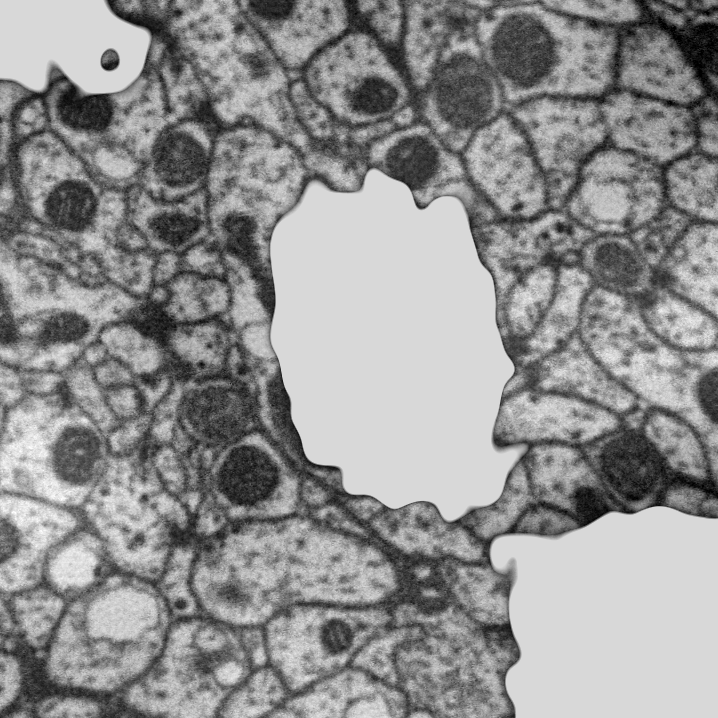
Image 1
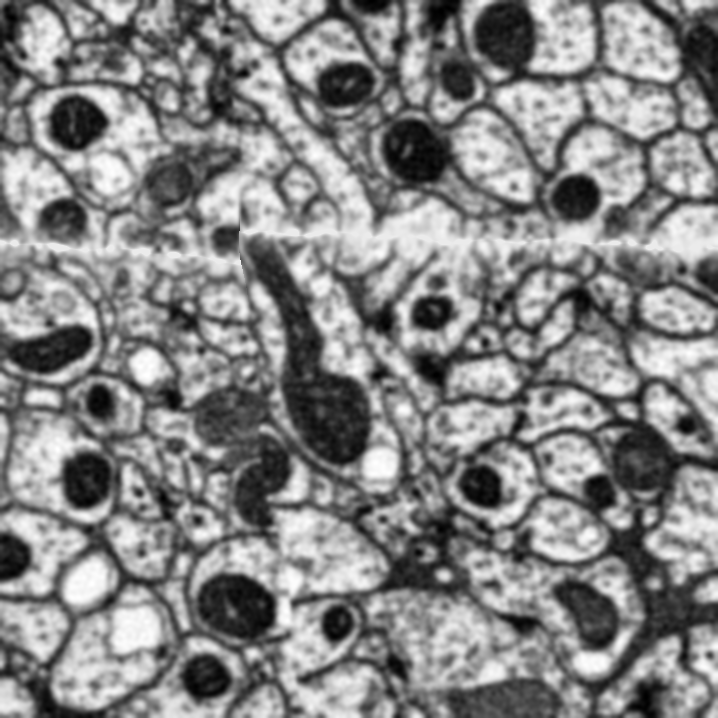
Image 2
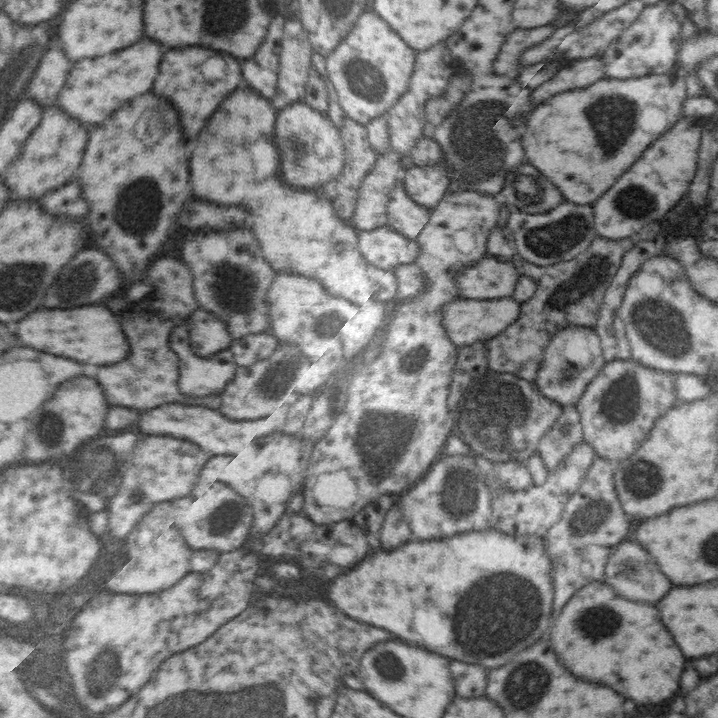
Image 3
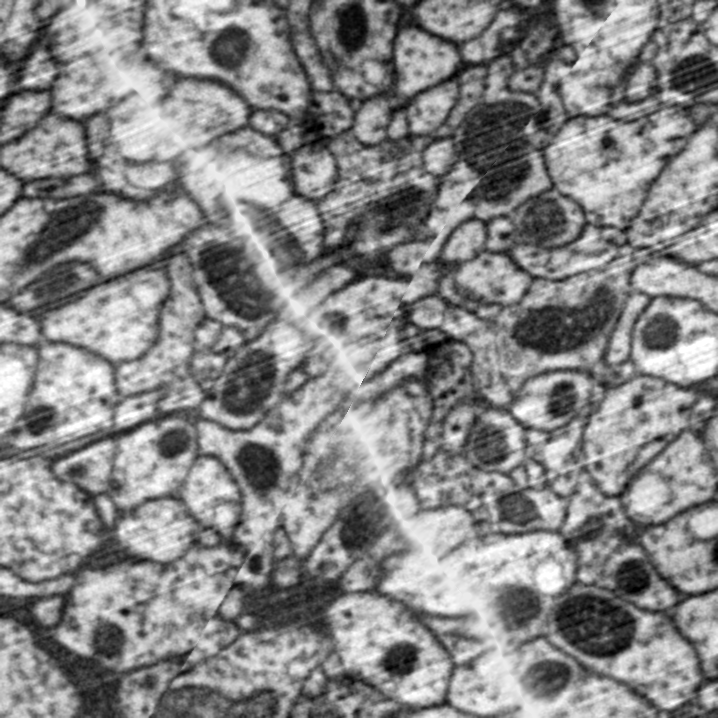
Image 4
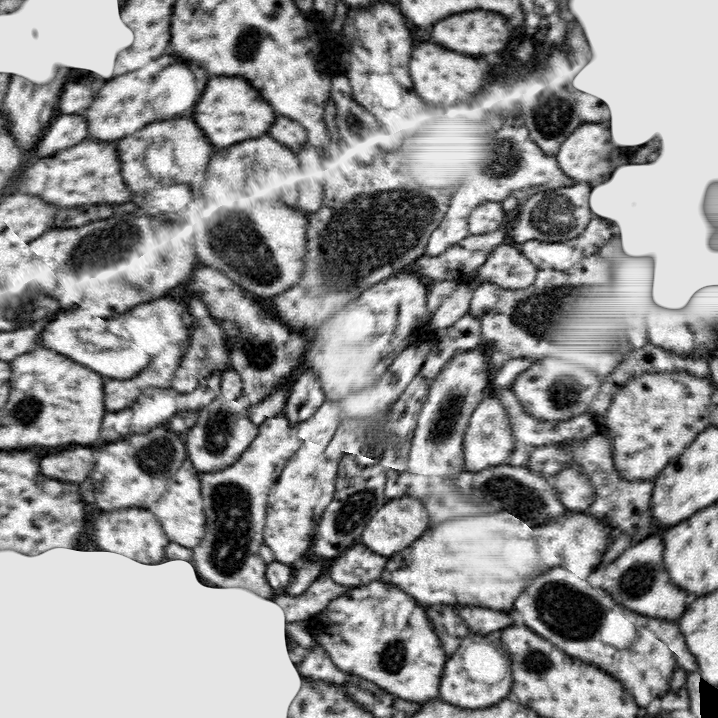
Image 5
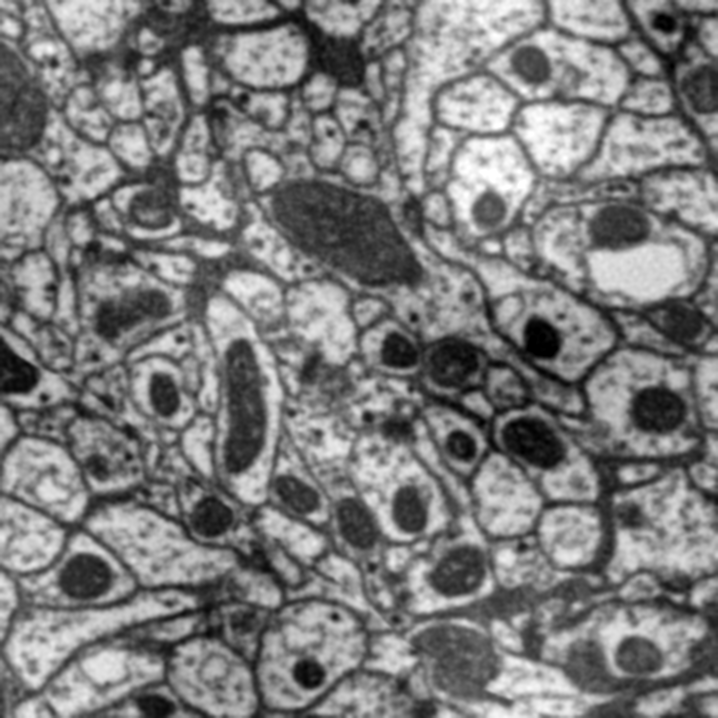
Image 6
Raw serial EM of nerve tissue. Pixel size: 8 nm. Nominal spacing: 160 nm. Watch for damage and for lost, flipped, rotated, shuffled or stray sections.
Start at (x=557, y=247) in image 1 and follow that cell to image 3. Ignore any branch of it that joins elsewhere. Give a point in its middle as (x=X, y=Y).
(x=230, y=283)

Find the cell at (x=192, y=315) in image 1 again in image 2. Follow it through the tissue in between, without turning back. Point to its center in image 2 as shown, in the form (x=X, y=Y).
(x=221, y=300)

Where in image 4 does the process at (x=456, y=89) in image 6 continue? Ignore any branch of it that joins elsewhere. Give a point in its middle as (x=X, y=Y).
(x=201, y=110)

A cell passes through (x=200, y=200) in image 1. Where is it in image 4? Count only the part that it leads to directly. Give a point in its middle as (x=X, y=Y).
(x=596, y=245)

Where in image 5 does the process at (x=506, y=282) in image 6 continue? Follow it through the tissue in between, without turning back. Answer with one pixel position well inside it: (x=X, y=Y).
(x=107, y=338)

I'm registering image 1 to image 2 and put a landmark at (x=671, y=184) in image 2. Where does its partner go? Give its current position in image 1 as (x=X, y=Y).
(x=683, y=200)

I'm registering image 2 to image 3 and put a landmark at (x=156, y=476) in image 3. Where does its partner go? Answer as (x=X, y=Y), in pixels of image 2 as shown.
(x=583, y=473)

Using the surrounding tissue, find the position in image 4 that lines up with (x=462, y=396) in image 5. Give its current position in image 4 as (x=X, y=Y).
(x=471, y=411)

